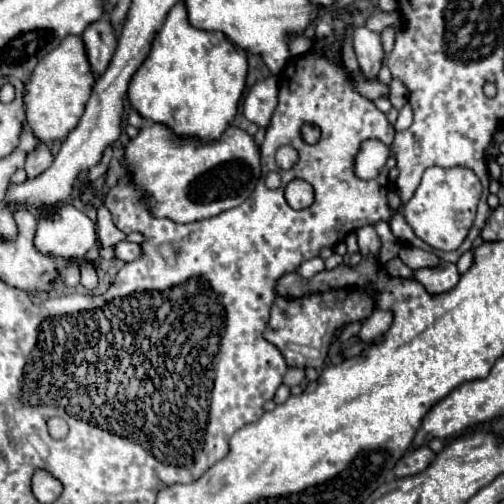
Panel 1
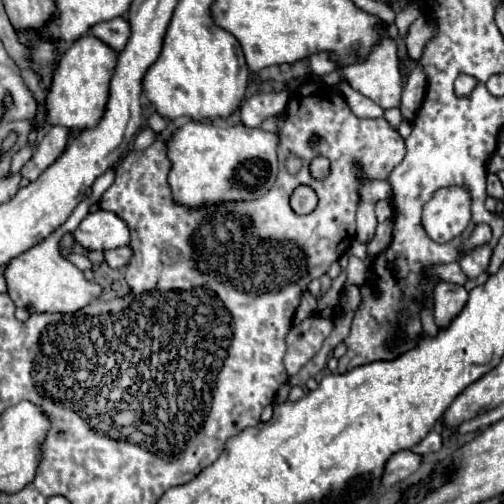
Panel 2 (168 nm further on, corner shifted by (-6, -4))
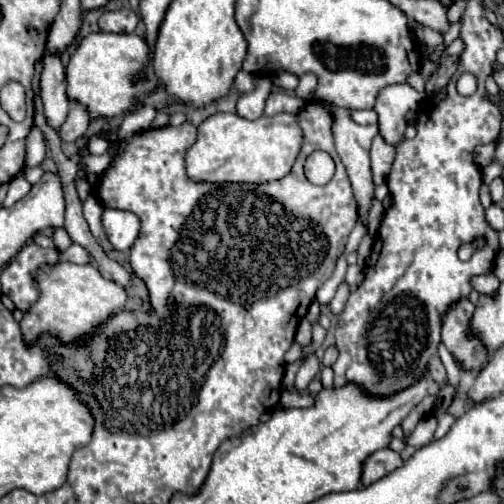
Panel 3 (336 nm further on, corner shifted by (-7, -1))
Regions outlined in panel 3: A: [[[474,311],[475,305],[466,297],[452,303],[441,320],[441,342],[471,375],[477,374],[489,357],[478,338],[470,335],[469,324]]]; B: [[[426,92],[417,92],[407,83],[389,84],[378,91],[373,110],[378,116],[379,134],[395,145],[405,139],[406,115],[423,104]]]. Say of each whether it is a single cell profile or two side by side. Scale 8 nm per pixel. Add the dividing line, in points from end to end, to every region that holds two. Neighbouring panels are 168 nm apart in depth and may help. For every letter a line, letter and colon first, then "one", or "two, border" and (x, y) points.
A: one
B: one

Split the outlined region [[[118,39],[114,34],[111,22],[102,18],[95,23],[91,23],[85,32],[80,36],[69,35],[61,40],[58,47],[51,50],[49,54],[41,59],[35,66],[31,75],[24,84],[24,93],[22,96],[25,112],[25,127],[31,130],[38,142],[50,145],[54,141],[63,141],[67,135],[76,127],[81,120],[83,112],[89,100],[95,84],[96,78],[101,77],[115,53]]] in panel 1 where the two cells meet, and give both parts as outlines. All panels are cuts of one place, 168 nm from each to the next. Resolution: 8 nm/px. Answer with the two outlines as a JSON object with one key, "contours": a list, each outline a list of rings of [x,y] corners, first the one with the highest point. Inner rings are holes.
{"contours":[[[[102,18],[91,23],[80,35],[80,39],[83,40],[93,76],[95,78],[101,77],[109,67],[118,44],[111,22]]],[[[69,35],[62,39],[58,47],[35,66],[24,84],[25,127],[38,142],[50,145],[57,140],[63,141],[81,120],[95,80],[80,36]]]]}

